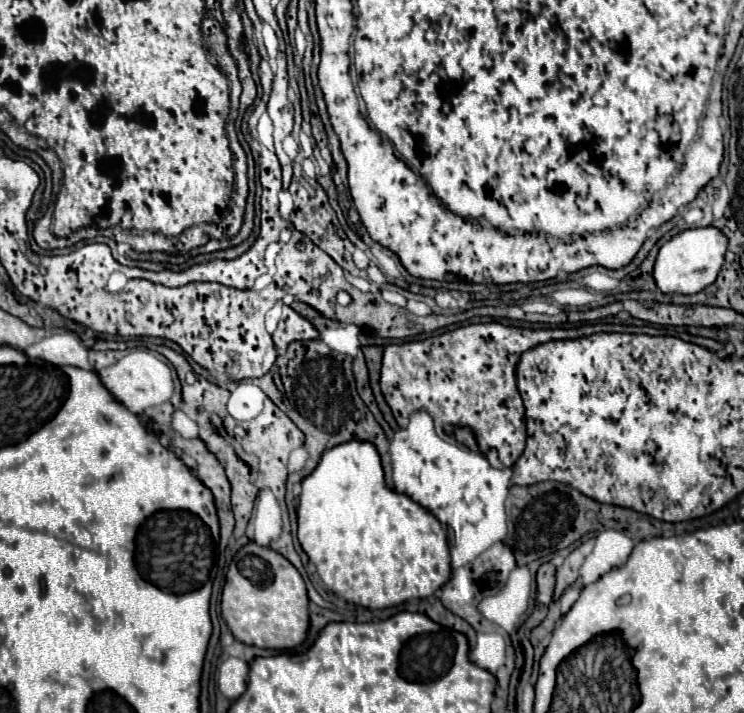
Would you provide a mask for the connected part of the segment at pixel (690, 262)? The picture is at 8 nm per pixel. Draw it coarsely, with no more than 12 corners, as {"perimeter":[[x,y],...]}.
{"perimeter":[[721,230],[679,232],[659,248],[663,294],[697,294],[717,278]]}

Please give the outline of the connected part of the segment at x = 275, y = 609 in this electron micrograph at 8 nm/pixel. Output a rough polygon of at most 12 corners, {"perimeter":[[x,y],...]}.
{"perimeter":[[257,544],[273,570],[257,586],[231,564],[221,616],[243,644],[291,650],[309,598],[297,568]]}

